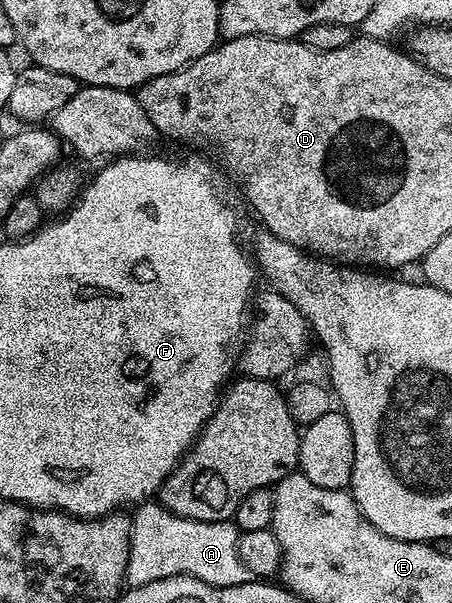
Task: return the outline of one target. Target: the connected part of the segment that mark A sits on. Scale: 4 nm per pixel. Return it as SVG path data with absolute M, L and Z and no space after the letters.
M143 503L133 510L130 522L130 550L125 584L133 587L156 583L169 577L195 577L212 587L236 587L251 580L240 563L240 530L233 520L201 521L176 515L161 503Z

